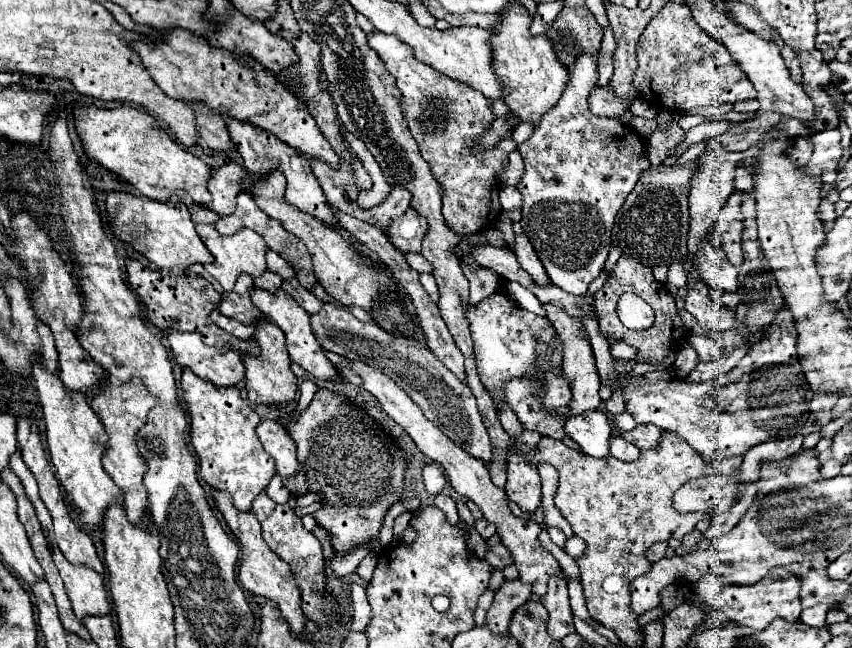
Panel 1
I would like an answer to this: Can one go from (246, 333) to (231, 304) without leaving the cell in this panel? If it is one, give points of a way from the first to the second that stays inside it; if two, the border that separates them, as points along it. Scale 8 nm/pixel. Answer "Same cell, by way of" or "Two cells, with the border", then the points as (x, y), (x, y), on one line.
Two cells, with the border (217, 310), (226, 317), (231, 317), (237, 319), (238, 321), (241, 321), (242, 323), (244, 323), (244, 325), (254, 326)

